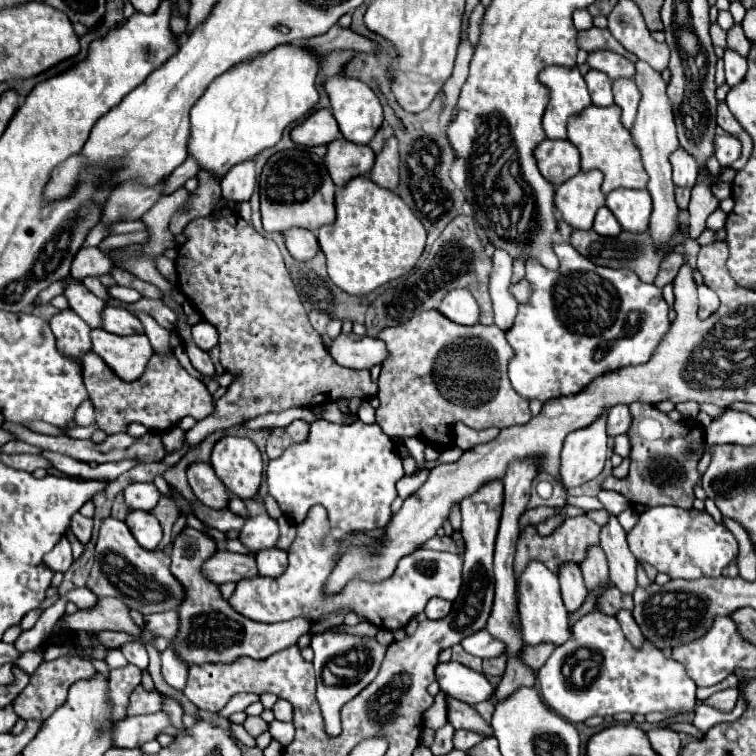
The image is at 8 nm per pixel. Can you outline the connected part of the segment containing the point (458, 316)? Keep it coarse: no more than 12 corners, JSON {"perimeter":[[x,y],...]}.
{"perimeter":[[452,290],[438,312],[464,326],[478,322],[478,304],[468,290]]}

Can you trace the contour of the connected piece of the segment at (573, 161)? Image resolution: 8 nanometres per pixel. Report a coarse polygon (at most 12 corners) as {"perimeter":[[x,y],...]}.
{"perimeter":[[568,140],[536,148],[540,174],[554,186],[580,172]]}

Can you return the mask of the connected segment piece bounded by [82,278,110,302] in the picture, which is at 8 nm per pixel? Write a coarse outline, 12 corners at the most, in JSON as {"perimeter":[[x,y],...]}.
{"perimeter":[[84,278],[90,292],[100,300],[110,300],[108,290],[100,284],[98,278]]}

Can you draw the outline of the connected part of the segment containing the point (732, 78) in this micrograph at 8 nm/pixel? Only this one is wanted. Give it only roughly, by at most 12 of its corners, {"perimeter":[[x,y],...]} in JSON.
{"perimeter":[[726,48],[726,82],[738,86],[748,72],[746,60]]}

